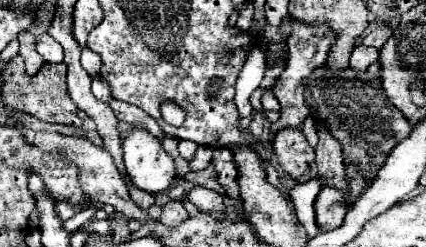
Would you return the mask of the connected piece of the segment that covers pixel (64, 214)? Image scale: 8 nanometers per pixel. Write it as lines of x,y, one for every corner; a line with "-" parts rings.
65,201
57,202
55,210
59,218
63,221
68,220
69,218
73,217
76,213
80,212
80,209
78,207
73,207

